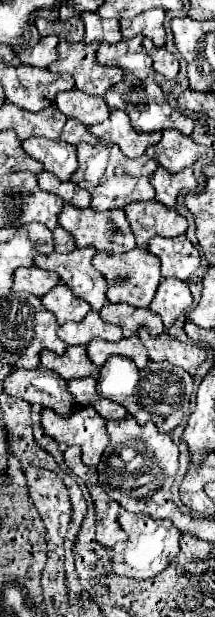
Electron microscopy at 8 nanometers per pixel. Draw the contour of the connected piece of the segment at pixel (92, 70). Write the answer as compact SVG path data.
M58 43L58 59L48 67L54 73L68 73L76 81L76 89L88 95L104 95L122 81L122 71L96 63L98 43Z

